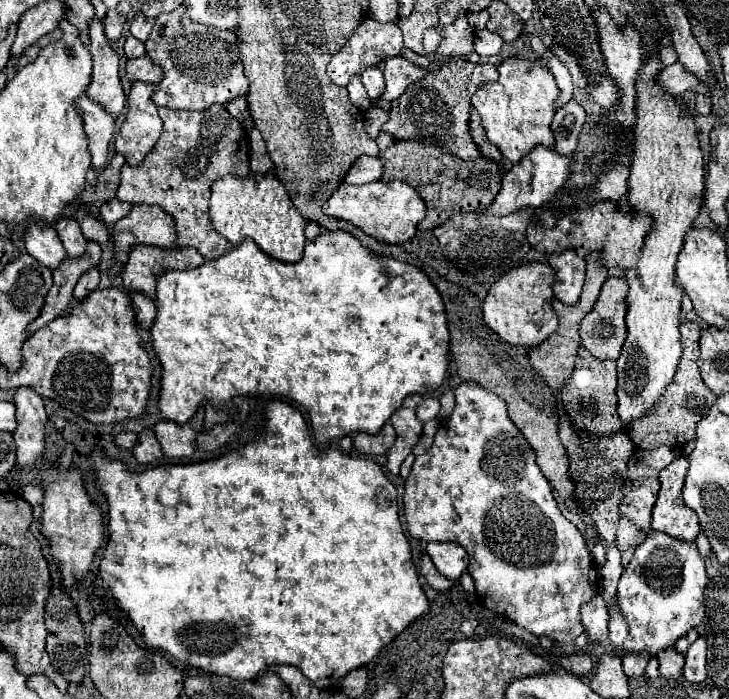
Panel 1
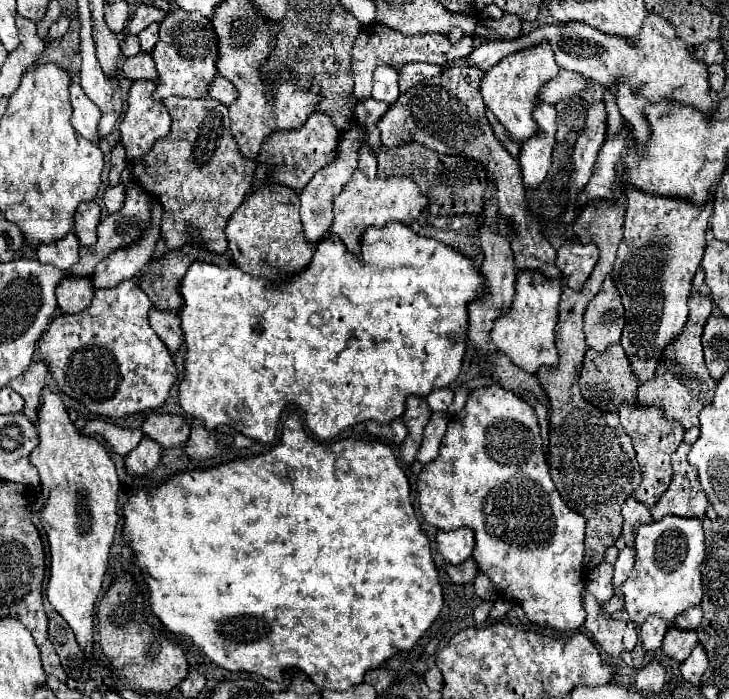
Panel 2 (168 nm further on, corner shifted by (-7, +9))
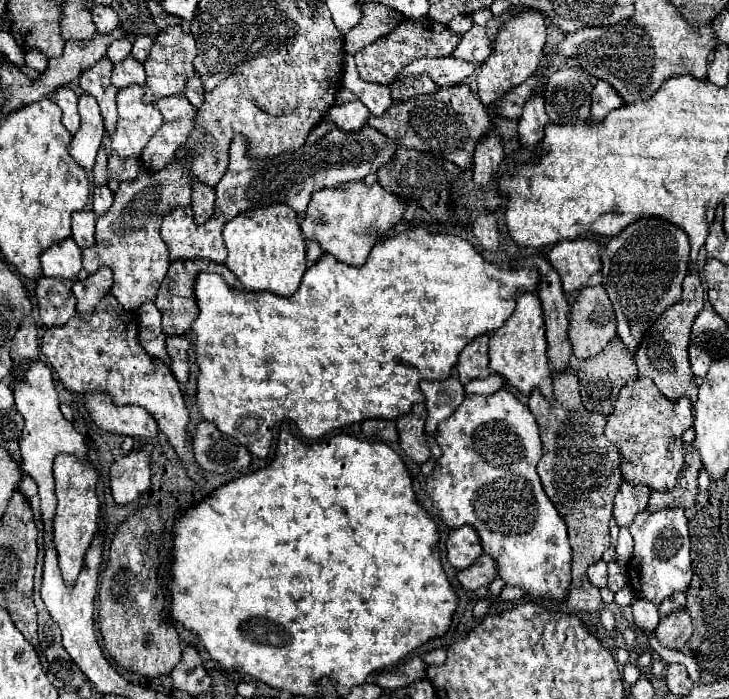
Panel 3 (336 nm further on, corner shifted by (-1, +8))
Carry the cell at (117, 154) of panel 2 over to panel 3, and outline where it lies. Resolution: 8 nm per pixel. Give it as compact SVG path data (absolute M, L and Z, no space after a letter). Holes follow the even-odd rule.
M100 148L98 156L96 156L96 164L92 168L92 182L94 182L94 186L106 186L106 182L108 182L106 162L108 162L108 154L104 152L104 148Z

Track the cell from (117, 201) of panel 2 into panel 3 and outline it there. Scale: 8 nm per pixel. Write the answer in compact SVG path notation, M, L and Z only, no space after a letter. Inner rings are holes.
M100 186L100 188L94 188L92 190L92 210L102 216L110 206L112 206L112 192L108 186Z

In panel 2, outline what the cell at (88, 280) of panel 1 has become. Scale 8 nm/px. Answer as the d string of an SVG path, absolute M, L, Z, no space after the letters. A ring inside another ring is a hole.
M78 277L76 279L62 279L56 289L58 307L62 309L62 313L84 311L92 301L94 291L96 289L94 289L90 277L82 277L80 281L78 281Z

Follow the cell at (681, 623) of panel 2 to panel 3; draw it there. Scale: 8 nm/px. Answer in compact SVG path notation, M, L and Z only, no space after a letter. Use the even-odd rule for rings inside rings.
M676 592L670 598L662 600L662 604L658 606L658 612L660 612L660 616L666 616L666 614L670 614L670 610L682 610L682 606L686 606L686 596L684 596L684 592Z

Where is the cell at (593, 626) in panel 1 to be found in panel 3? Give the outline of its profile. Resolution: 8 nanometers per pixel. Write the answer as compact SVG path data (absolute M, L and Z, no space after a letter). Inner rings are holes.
M598 560L592 566L588 566L588 578L596 588L606 586L606 582L608 582L608 572L606 570L608 570L608 564L604 560Z

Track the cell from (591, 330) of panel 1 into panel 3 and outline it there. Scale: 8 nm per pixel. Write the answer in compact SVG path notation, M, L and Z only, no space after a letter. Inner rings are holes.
M598 284L598 286L588 286L582 292L578 292L578 298L570 308L570 328L568 328L568 338L570 338L574 356L578 360L592 358L600 350L604 350L604 346L614 336L616 336L616 318L614 318L614 308L606 290Z

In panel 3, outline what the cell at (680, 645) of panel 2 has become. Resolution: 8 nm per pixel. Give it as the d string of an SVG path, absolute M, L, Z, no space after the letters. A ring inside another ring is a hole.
M688 608L660 618L660 624L656 626L658 642L672 650L686 650L686 642L690 640L690 636L692 636L692 618Z

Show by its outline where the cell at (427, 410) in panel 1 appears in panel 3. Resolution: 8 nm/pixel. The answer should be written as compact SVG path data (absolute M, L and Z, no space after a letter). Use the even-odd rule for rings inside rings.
M446 378L442 382L422 380L420 390L426 396L426 408L428 408L426 432L434 436L438 432L438 424L446 420L462 404L466 392L458 378Z

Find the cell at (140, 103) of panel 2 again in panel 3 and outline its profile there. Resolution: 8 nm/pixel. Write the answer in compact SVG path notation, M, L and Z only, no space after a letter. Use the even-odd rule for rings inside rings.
M142 86L122 88L116 96L118 126L112 134L112 150L120 158L138 156L162 126L162 114L154 104L144 104L142 96Z

